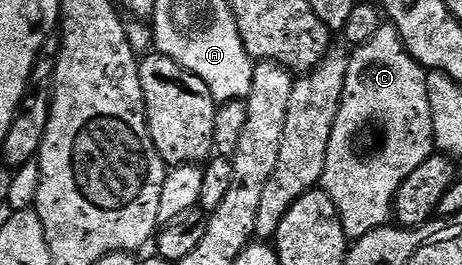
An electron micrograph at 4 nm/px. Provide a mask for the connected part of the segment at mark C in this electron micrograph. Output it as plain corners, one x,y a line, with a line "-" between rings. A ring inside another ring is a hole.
389,24
382,25
372,40
363,46
353,47
349,60
340,112
332,128
332,140
328,140
328,160
324,164
320,188
330,197
332,204
336,204
347,239
357,240
391,221
394,197
398,195
400,184
404,184
404,180
408,180
408,176
412,176
412,172
416,172
416,168
435,153
436,147
432,108
428,104
427,71
406,51
398,30
-
369,126
375,126
382,133
382,143
375,154
362,155
354,147
354,141

